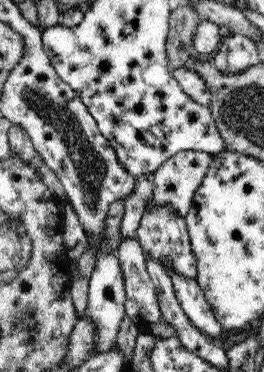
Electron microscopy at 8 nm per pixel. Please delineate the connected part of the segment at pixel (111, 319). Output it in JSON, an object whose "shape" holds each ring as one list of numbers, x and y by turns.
{"shape":[[100,252,98,264,89,280,88,310,84,314,88,315,100,327,100,340,98,340,96,354,116,345,117,330,126,314,125,294,123,272,116,253]]}

